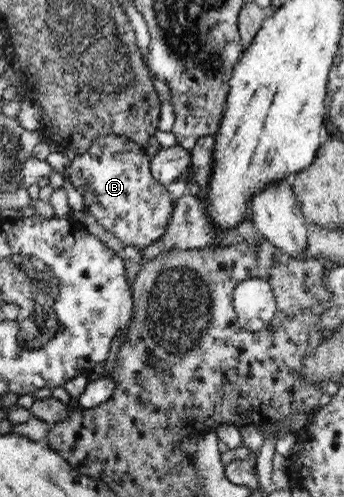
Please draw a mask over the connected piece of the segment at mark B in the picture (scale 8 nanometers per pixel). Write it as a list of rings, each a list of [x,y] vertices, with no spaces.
[[[99,135],[82,153],[70,159],[66,178],[84,196],[88,214],[125,246],[148,249],[163,238],[173,220],[175,203],[167,187],[152,173],[152,158],[126,135]]]

